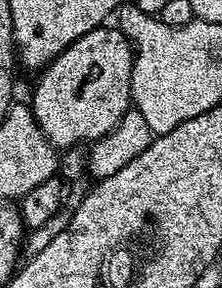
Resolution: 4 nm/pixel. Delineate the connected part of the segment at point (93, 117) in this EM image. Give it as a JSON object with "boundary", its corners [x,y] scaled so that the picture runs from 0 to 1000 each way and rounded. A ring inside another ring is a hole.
{"boundary":[[[450,90],[347,132],[257,205],[171,253],[176,281],[140,319],[131,365],[167,438],[252,521],[392,507],[509,451],[550,403],[595,372],[590,271],[599,260],[599,156],[568,118],[518,90]]]}

